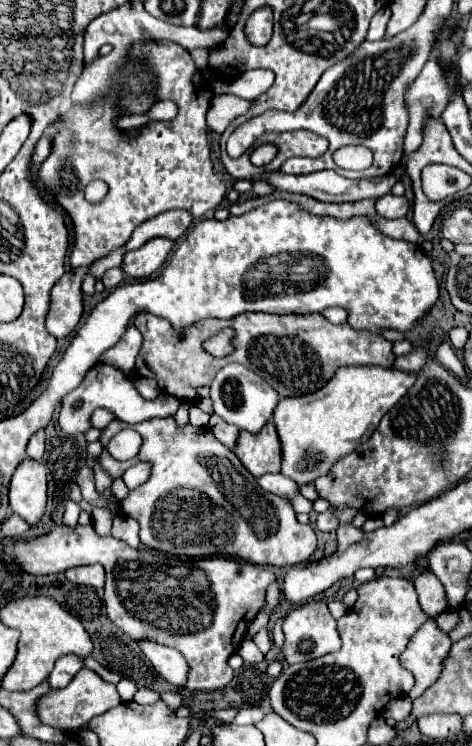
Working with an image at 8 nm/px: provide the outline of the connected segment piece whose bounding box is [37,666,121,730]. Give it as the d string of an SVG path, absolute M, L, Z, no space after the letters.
M81 668L75 678L71 680L71 684L67 684L67 688L57 688L57 690L49 690L47 694L43 694L37 700L37 718L51 726L51 728L59 728L59 730L77 730L81 726L87 726L87 722L93 716L99 716L107 710L111 710L113 706L117 706L121 702L115 684L105 682L99 674L95 674L89 668Z

